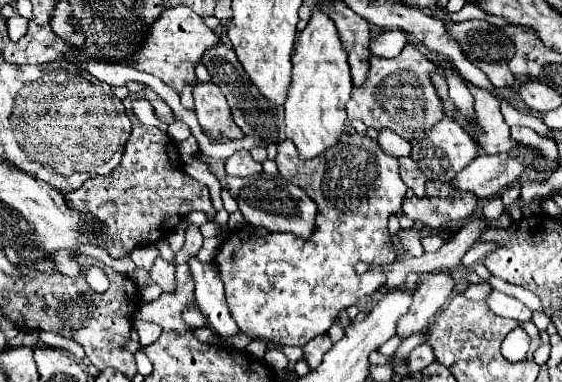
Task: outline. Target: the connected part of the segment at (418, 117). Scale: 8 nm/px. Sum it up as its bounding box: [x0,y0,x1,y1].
[346,44,444,144]

